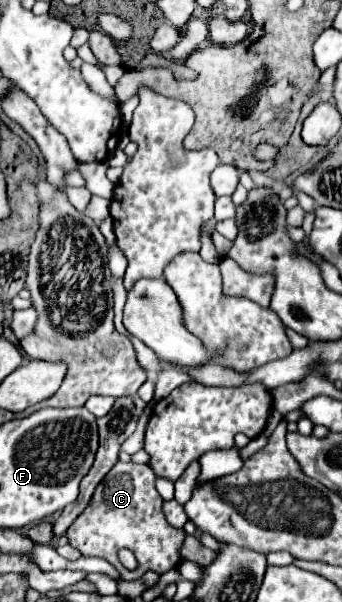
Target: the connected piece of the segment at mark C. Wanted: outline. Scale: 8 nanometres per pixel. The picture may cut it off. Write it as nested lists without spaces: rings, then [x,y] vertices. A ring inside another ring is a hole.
[[[117,461],[107,477],[97,485],[91,505],[75,519],[67,531],[67,537],[69,543],[81,551],[81,555],[103,557],[119,569],[125,581],[135,581],[145,571],[157,571],[161,575],[179,567],[185,531],[167,523],[163,513],[163,499],[155,489],[155,473],[151,473],[151,467],[133,461]],[[123,547],[135,553],[139,563],[135,571],[129,571],[121,565],[117,551]]]

